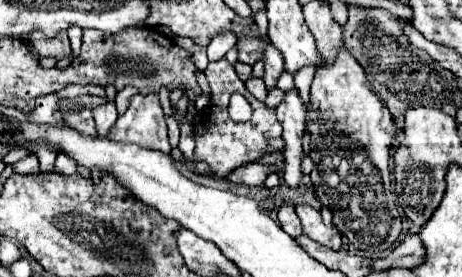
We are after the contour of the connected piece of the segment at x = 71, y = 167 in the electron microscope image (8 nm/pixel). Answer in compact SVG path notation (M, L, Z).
M59 152L57 160L55 160L55 172L59 172L59 174L75 174L77 164L75 164L75 160L69 160L69 156L63 156L63 152Z

